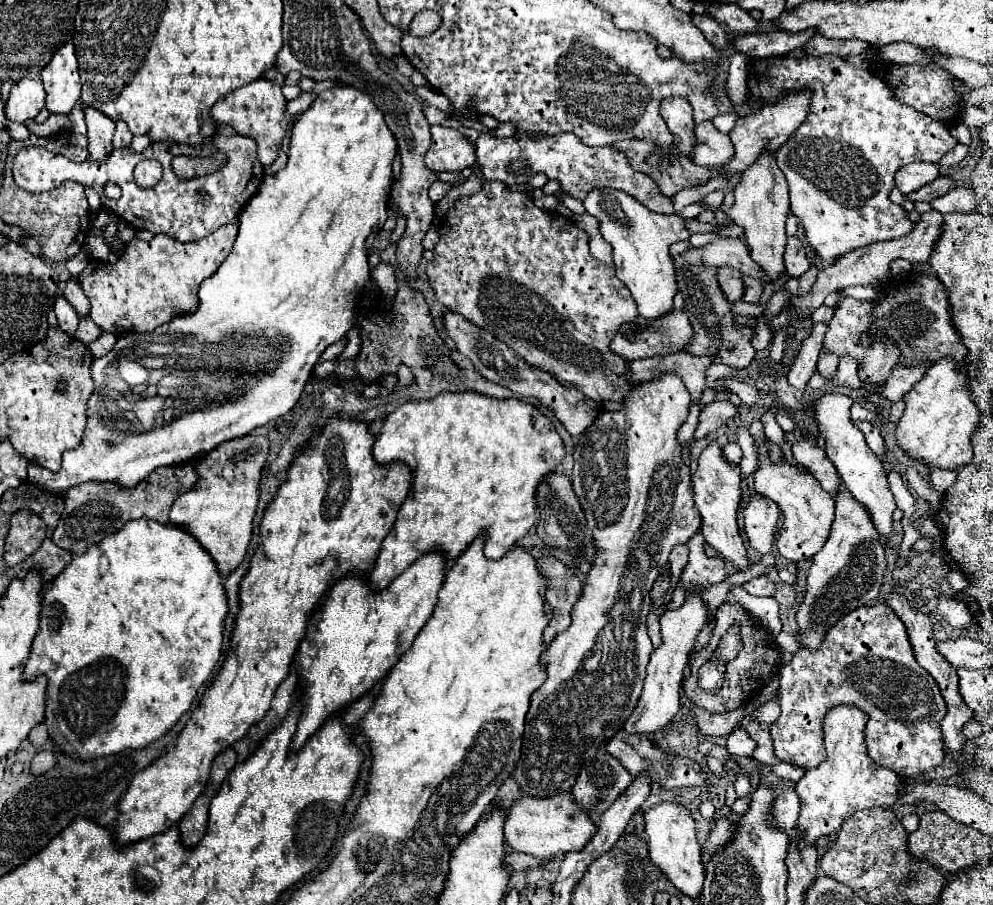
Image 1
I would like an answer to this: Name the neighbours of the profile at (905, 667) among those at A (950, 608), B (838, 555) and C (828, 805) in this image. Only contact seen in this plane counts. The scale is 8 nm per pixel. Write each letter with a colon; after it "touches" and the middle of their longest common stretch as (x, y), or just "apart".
A: apart
B: touches (835, 623)
C: touches (864, 740)

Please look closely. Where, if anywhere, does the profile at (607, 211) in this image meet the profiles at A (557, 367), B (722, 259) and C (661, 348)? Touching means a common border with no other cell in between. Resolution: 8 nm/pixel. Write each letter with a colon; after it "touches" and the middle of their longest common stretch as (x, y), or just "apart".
A: touches (627, 288)
B: touches (673, 263)
C: touches (654, 318)

